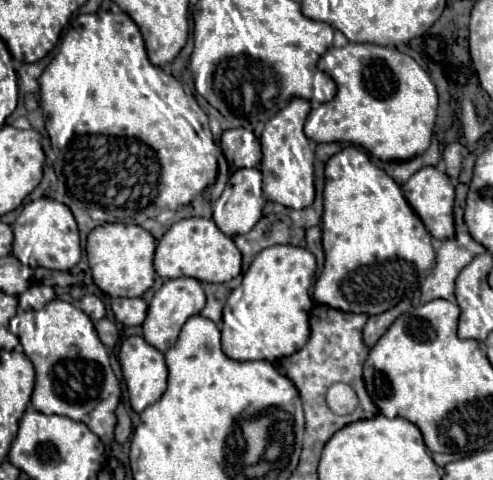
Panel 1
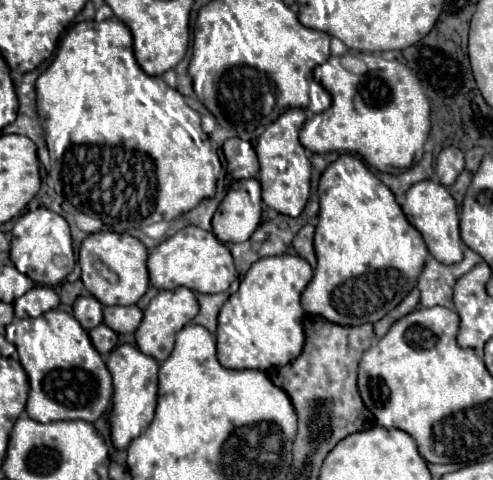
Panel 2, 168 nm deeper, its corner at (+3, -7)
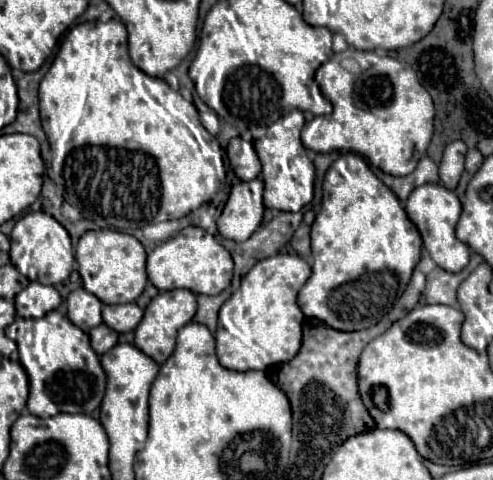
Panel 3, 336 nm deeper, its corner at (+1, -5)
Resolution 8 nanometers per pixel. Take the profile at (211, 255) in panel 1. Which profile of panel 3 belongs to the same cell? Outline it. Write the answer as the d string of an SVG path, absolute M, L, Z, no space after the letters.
M188 226L178 236L156 246L148 256L148 278L158 290L188 288L194 294L220 294L232 280L232 256L230 252L206 230Z

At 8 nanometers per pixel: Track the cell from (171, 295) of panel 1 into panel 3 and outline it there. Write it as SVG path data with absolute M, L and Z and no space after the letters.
M170 290L170 292L160 292L144 310L144 318L136 328L136 338L134 344L140 348L146 356L154 358L154 362L164 364L166 358L172 354L176 346L176 334L178 330L188 324L196 314L196 294L190 290Z

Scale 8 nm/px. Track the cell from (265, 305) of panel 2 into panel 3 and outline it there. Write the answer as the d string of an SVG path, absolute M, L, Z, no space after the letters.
M276 254L264 258L252 266L252 270L242 278L238 292L232 294L230 300L224 302L218 314L218 330L216 330L216 354L224 368L228 370L266 370L268 366L290 362L294 354L298 354L302 344L302 322L304 314L298 308L296 296L304 282L310 278L310 266L298 254Z

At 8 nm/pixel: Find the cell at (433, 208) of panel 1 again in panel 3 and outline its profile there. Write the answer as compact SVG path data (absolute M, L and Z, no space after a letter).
M422 184L412 190L412 194L406 202L406 212L408 212L410 220L418 226L422 240L424 240L424 248L428 250L428 254L440 268L454 272L454 270L462 270L462 266L466 266L466 262L470 258L470 248L464 242L460 242L454 234L462 206L460 206L458 196L452 190L446 190L442 184Z

